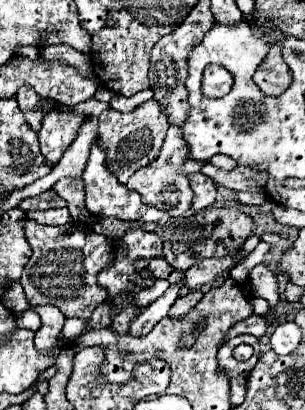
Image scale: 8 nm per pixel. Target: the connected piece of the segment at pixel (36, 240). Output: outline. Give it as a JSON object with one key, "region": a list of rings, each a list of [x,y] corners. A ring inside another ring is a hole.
{"region":[[[27,220],[25,234],[33,250],[19,280],[23,284],[27,302],[31,306],[57,306],[67,318],[89,318],[95,306],[107,300],[107,292],[103,292],[97,282],[97,274],[115,258],[107,238],[91,232],[83,224],[43,226],[35,220]]]}

